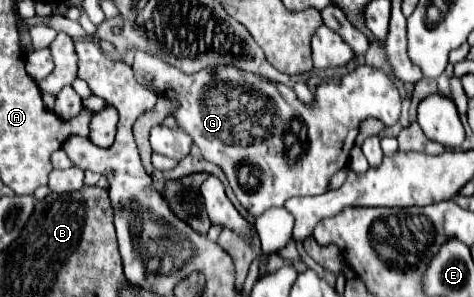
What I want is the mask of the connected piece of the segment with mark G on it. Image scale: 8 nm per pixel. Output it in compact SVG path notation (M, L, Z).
M135 53L133 71L141 85L177 103L173 111L177 127L191 135L207 161L217 163L225 171L237 199L253 215L261 215L271 207L283 207L295 195L321 195L329 191L331 177L349 161L359 125L374 117L385 126L393 126L401 113L396 86L381 69L368 65L355 68L339 85L319 85L313 107L305 107L291 87L273 83L261 75L249 75L249 71L237 71L237 67L215 67L213 71L197 71L189 77L181 75L181 81L157 81L157 67L151 65L151 55Z

